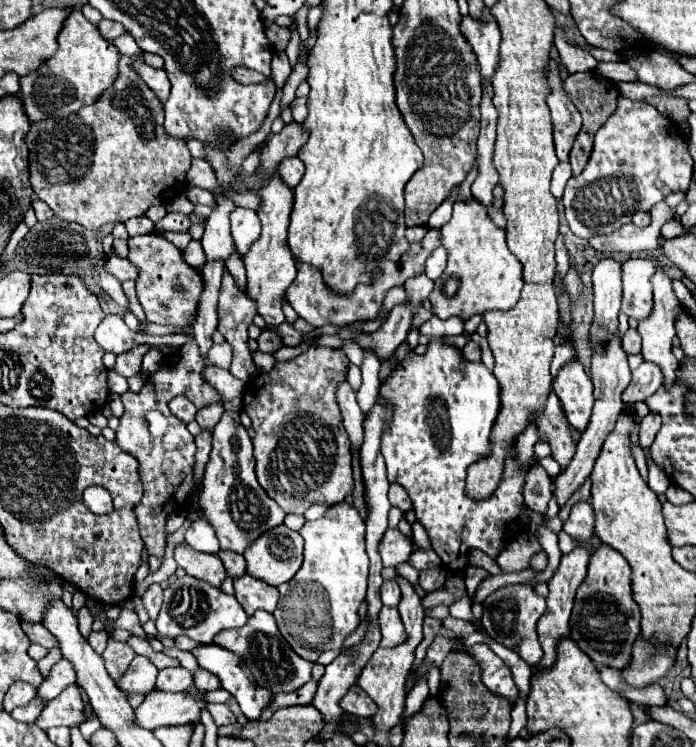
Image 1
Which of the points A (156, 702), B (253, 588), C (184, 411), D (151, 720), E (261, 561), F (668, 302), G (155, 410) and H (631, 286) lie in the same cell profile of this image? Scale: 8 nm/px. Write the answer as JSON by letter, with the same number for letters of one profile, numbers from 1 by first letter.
{"A":1,"B":2,"C":3,"D":1,"E":4,"F":5,"G":6,"H":7}

